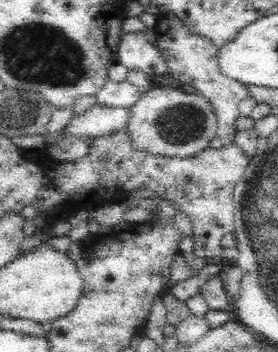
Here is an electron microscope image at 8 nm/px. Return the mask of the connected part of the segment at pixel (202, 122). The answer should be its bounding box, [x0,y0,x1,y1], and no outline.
[128,87,217,156]

